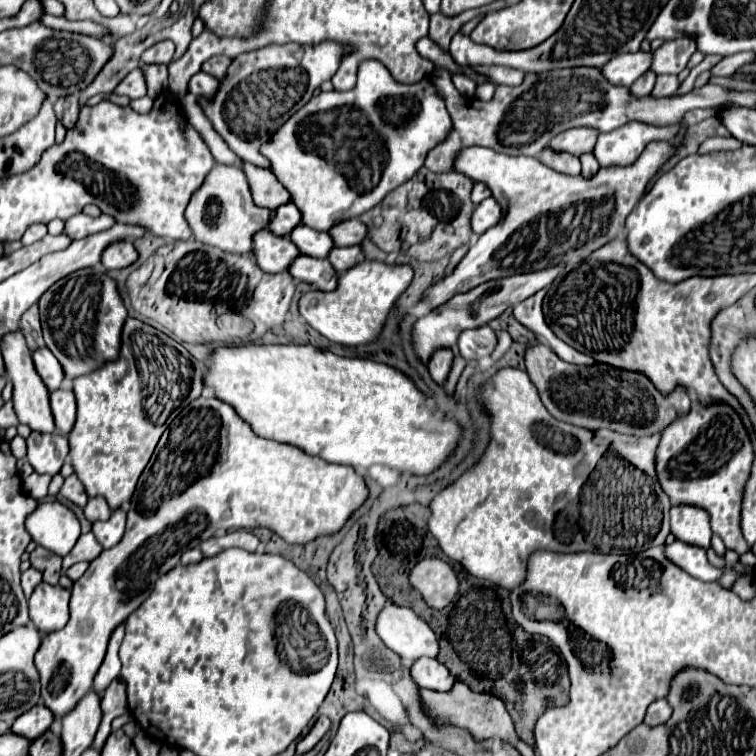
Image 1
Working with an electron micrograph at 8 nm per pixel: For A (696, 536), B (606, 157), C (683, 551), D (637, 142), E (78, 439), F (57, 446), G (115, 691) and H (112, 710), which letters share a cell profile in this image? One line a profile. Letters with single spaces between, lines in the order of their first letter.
A
B D
C
E
F
G H

